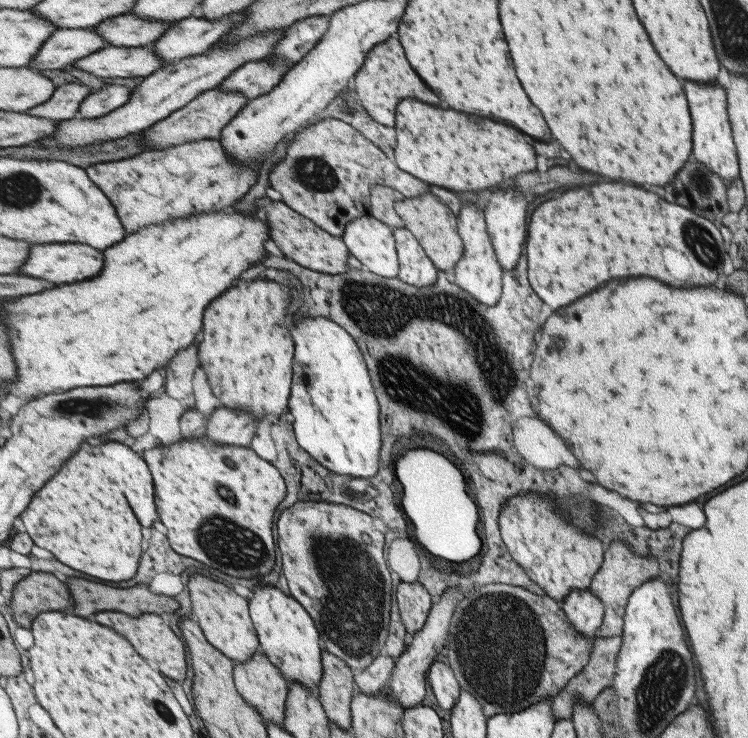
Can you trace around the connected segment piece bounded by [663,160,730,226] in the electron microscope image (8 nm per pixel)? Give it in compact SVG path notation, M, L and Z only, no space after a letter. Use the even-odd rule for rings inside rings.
M693 160L689 166L685 166L685 170L681 170L681 174L677 174L677 182L663 186L663 198L669 198L669 202L677 202L681 206L689 206L693 214L717 222L717 226L721 224L721 218L730 212L726 187L727 184L718 174Z

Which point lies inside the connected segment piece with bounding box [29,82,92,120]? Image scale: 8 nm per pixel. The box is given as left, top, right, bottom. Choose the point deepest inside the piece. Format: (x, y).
(65, 105)

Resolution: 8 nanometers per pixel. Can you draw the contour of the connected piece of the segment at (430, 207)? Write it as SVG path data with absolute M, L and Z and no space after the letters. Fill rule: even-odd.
M422 194L413 198L402 198L395 202L396 213L404 221L404 226L421 245L437 271L451 271L463 256L464 243L455 226L455 214L449 212L433 194Z

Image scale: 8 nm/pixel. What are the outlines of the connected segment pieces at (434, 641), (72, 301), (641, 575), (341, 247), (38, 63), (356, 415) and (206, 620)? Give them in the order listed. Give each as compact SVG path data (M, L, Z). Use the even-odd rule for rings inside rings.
M447 587L437 599L437 604L432 606L428 622L423 628L411 634L411 642L406 649L395 656L394 667L386 686L389 687L390 697L405 709L419 705L425 696L426 671L431 666L433 658L445 650L444 642L448 635L449 621L453 617L458 602L463 600L465 592L457 587Z
M199 214L199 216L191 216L185 220L175 220L169 224L161 224L161 226L149 226L139 230L137 234L127 236L123 242L119 242L117 246L113 246L113 250L105 252L105 268L107 268L107 276L105 272L101 272L97 278L93 280L85 280L83 284L67 284L67 286L59 286L53 290L45 290L43 292L43 300L41 294L33 294L25 298L19 298L11 304L11 328L21 328L21 330L11 330L9 336L13 338L13 350L17 350L17 368L21 370L21 378L17 382L1 382L1 388L5 388L7 392L13 392L17 396L27 396L31 398L39 398L43 394L53 394L53 392L67 392L73 388L81 388L81 386L114 386L121 383L129 383L142 378L147 378L151 372L163 368L165 364L169 364L169 360L173 360L173 356L177 356L179 350L189 348L191 344L195 344L197 336L203 330L203 316L205 310L211 302L216 298L225 294L235 284L238 283L239 276L249 268L249 264L257 262L257 260L265 260L265 240L269 240L269 228L265 222L257 220L255 216L243 216L243 214Z
M622 540L610 542L608 545L609 548L605 550L603 564L587 588L589 592L596 595L596 598L600 599L601 603L605 602L605 626L600 626L601 630L597 630L603 638L621 634L625 605L628 605L629 596L637 586L656 578L659 573L659 566L655 557L649 557L643 552L634 553L630 546Z
M259 199L257 206L265 206L269 226L273 230L273 240L279 244L283 254L291 260L298 262L301 266L311 270L318 270L327 274L341 274L349 268L345 264L349 250L343 238L329 234L329 231L319 228L319 225L309 218L305 218L293 208L289 208L282 200L273 202Z
M87 28L59 29L48 38L29 66L35 71L64 70L82 58L110 46L99 31Z
M315 316L307 320L296 320L293 326L293 340L296 342L296 360L294 361L294 379L290 412L294 417L294 431L298 443L323 466L335 474L367 478L375 476L379 462L379 406L371 388L371 379L361 352L353 338L328 318Z
M203 574L191 578L191 584L188 584L193 598L191 615L197 618L196 621L200 623L213 646L232 658L235 663L246 663L254 657L255 653L261 651L260 638L250 613L250 600L239 596L230 584L225 582L221 584L221 582L221 580L215 582Z

